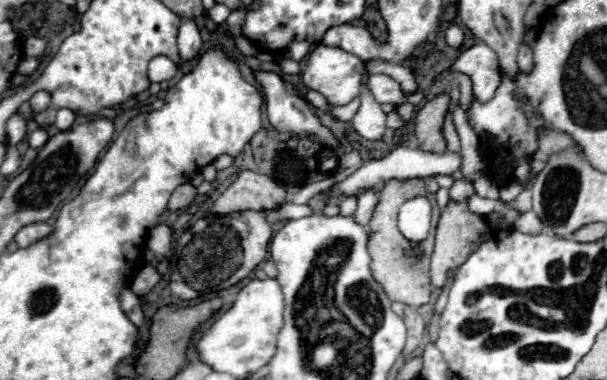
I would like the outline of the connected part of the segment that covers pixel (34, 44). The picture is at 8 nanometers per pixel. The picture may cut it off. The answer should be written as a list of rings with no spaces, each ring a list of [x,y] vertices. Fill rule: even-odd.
[[[27,36],[23,40],[23,54],[25,56],[43,56],[43,50],[47,46],[49,38],[39,38],[39,36]]]

